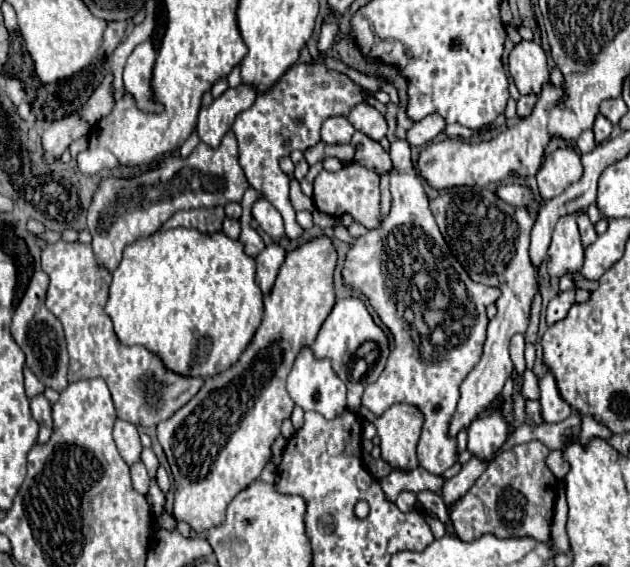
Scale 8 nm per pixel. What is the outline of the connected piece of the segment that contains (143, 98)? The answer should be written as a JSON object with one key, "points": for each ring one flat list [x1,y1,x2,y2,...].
{"points":[[147,40,131,52,127,58,125,70,123,70,123,82,125,82,125,92,133,96,137,108,147,114,159,114,163,112,163,104,159,104,151,92,151,72,155,64,157,52,153,44]]}

